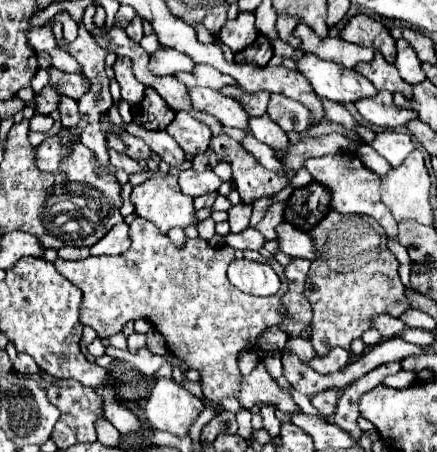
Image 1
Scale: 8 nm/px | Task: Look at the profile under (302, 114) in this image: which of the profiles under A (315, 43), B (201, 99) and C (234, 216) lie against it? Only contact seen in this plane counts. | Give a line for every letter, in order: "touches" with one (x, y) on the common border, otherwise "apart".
A: apart
B: apart
C: apart

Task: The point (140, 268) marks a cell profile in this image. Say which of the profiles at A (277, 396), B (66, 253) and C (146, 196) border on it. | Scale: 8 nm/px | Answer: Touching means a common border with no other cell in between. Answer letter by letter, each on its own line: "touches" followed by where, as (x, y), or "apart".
A: touches (240, 387)
B: touches (74, 259)
C: touches (153, 223)

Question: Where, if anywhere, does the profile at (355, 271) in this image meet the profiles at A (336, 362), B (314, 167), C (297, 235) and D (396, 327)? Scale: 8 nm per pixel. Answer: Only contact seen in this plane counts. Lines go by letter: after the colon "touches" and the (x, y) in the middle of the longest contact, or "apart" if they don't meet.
A: touches (330, 349)
B: touches (365, 215)
C: touches (315, 247)
D: touches (384, 313)

